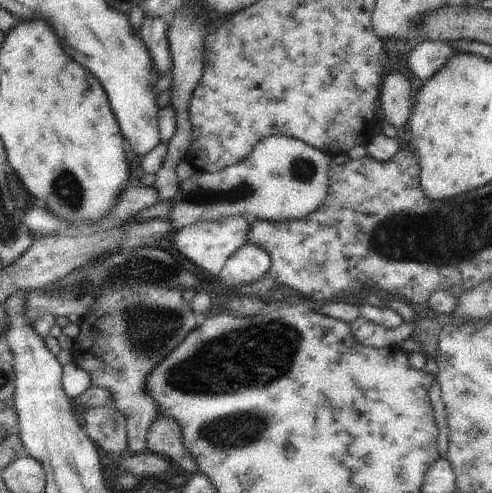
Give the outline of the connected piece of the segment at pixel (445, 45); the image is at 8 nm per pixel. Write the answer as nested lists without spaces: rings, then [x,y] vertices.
[[[421,40],[408,56],[408,68],[416,78],[430,78],[458,50],[449,42]]]

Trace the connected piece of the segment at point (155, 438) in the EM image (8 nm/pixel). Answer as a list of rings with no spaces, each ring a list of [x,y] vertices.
[[[166,415],[158,416],[147,432],[147,452],[161,454],[185,468],[190,476],[197,474],[193,456],[183,445],[182,429]]]

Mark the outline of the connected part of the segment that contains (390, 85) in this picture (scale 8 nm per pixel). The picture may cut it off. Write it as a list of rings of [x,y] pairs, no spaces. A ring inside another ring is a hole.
[[[388,69],[381,82],[379,106],[384,111],[386,122],[394,126],[404,126],[404,122],[412,116],[413,104],[412,88],[406,76],[400,72]]]

